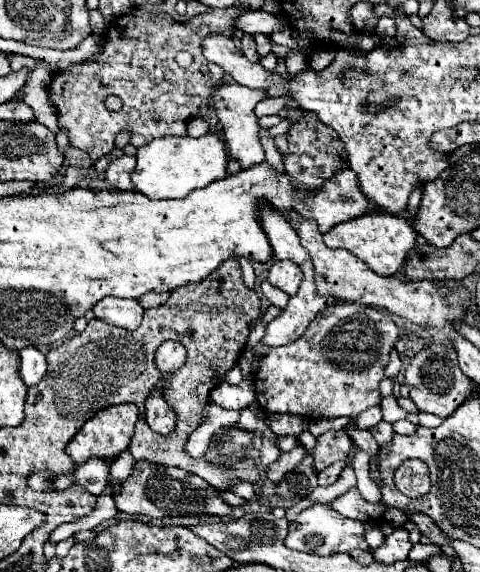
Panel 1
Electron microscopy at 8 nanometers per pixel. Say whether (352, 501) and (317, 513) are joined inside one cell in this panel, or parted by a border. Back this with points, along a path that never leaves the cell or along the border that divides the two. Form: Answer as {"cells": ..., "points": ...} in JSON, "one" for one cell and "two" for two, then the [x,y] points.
{"cells":"two","points":[[329,504],[332,508],[336,509],[336,512],[342,514],[342,516],[345,516],[346,518],[353,518],[354,520],[363,520],[366,523]]}

